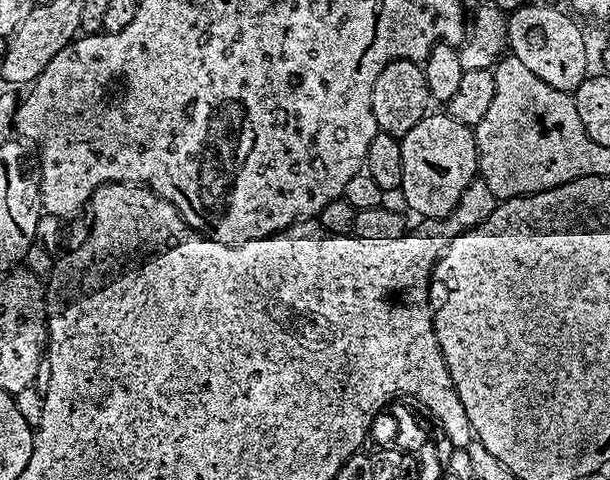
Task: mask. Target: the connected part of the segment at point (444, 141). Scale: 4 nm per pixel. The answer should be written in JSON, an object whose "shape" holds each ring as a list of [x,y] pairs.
{"shape":[[[430,112],[400,138],[403,151],[403,179],[399,196],[421,219],[446,217],[459,203],[463,191],[478,176],[477,134],[470,126],[451,119],[448,112]]]}

